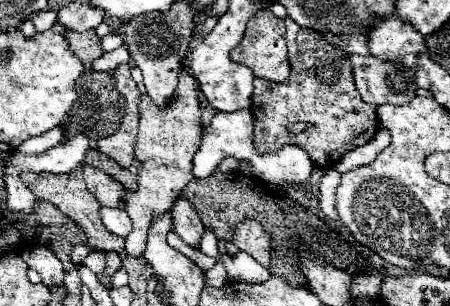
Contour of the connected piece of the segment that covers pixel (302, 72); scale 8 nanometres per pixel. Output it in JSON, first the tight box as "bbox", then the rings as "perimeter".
{"bbox":[252,17,378,169],"perimeter":[[[286,17],[286,41],[290,53],[290,77],[282,83],[272,83],[264,79],[254,79],[254,95],[252,95],[252,115],[254,115],[254,147],[262,153],[280,151],[280,147],[292,143],[312,157],[312,163],[320,169],[334,167],[340,157],[356,147],[368,143],[378,131],[378,115],[376,107],[362,101],[360,93],[354,87],[352,67],[348,55],[342,49],[332,47],[322,41],[320,35],[312,29],[296,25],[290,17]]]}

